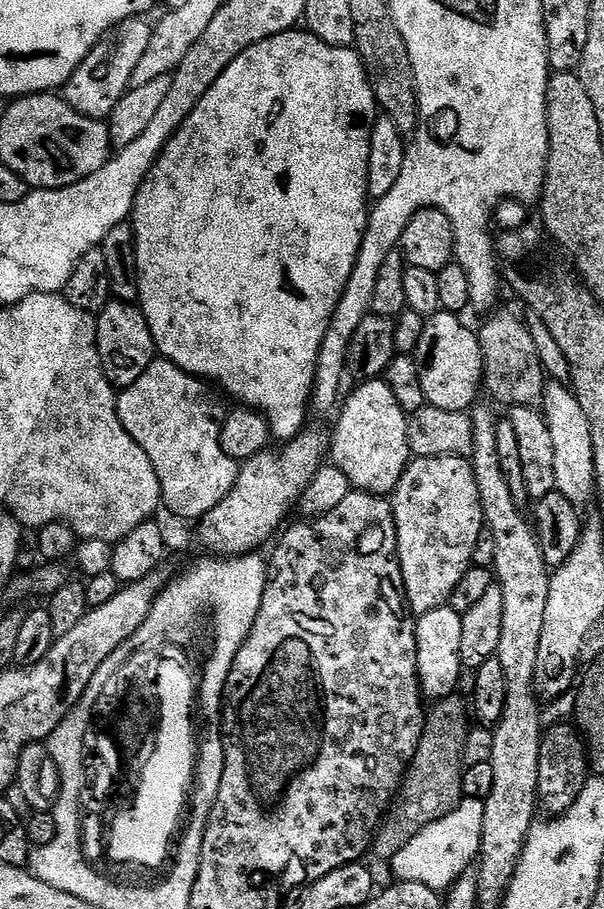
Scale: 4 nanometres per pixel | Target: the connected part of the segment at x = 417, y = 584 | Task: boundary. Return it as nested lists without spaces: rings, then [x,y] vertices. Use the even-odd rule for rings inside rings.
[[[425,456],[416,458],[408,465],[408,469],[404,472],[404,477],[400,479],[400,487],[398,489],[398,497],[400,496],[400,504],[396,508],[396,542],[398,545],[398,555],[400,558],[400,569],[402,570],[402,578],[404,579],[404,590],[408,597],[408,606],[412,609],[412,615],[419,618],[432,611],[435,608],[447,605],[452,599],[452,591],[459,586],[464,580],[464,575],[468,572],[468,567],[472,564],[472,555],[476,552],[476,547],[480,544],[480,531],[485,531],[486,521],[484,518],[484,509],[486,507],[480,498],[480,487],[476,481],[475,474],[472,473],[471,463],[462,456]]]

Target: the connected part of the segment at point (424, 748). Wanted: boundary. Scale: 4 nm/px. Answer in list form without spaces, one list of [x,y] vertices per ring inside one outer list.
[[[456,692],[437,699],[427,709],[418,750],[411,760],[396,799],[389,807],[385,820],[377,829],[372,845],[364,856],[364,863],[373,876],[377,889],[383,890],[395,884],[391,865],[394,855],[426,826],[452,813],[464,799],[465,771],[462,754],[468,742],[468,716],[470,718],[469,703],[466,704]]]

